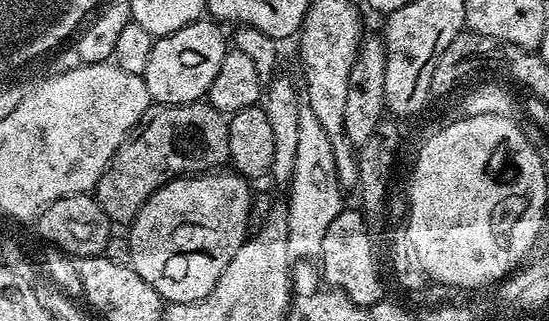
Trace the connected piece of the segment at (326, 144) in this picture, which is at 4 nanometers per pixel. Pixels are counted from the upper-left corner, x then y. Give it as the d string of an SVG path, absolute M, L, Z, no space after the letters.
M309 107L299 108L300 143L296 143L296 167L290 187L288 200L288 247L294 259L310 259L321 254L324 243L324 231L328 231L328 223L336 219L344 208L342 196L344 190L336 175L336 159L332 159L332 143L330 136L320 125L320 119Z

